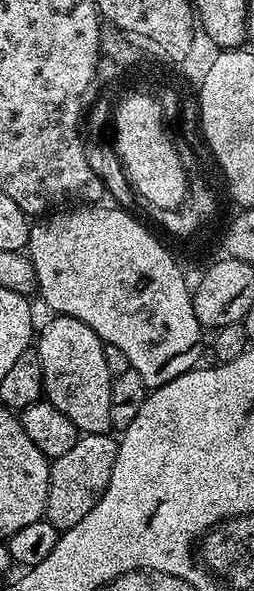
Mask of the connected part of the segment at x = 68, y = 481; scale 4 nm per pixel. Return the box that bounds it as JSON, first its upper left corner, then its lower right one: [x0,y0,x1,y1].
[44,434,119,532]

